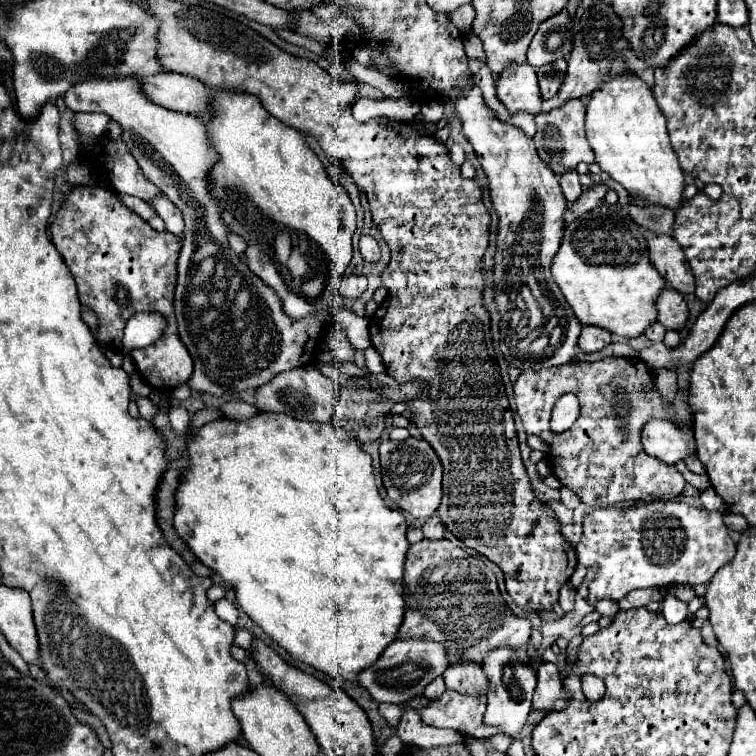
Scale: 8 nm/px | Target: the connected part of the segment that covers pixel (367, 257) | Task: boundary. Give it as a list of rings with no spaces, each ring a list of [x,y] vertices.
[[[364,235],[364,237],[360,239],[360,253],[362,253],[364,261],[370,261],[370,263],[380,261],[380,247],[378,247],[376,239],[372,239],[372,237],[368,237],[368,235]]]

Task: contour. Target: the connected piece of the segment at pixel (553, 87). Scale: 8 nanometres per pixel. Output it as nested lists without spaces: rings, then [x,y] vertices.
[[[562,61],[562,75],[558,75],[558,73],[544,73],[544,75],[538,77],[542,99],[550,99],[550,97],[554,97],[558,93],[560,85],[562,85],[562,79],[564,79],[564,73],[566,73],[566,61]]]

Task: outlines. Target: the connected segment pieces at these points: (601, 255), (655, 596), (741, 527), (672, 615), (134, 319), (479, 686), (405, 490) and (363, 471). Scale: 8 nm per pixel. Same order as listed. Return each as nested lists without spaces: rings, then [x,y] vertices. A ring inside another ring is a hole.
[[[600,205],[588,213],[588,219],[566,225],[552,275],[582,325],[596,325],[630,339],[644,335],[658,321],[656,299],[666,281],[650,263],[640,221],[620,205]]]
[[[638,589],[632,591],[630,595],[626,595],[624,599],[618,601],[620,609],[636,609],[636,607],[644,607],[650,601],[660,601],[664,597],[662,589]]]
[[[730,511],[724,513],[724,523],[726,523],[726,527],[732,529],[732,531],[746,531],[746,529],[748,529],[746,519],[744,519],[742,515],[736,515],[736,513],[730,513]]]
[[[666,593],[664,603],[662,603],[662,615],[668,623],[682,623],[684,619],[688,619],[688,607],[684,601]]]
[[[135,313],[126,324],[122,339],[122,351],[124,351],[124,365],[122,369],[126,373],[134,373],[136,367],[132,363],[130,351],[148,347],[150,343],[160,337],[160,331],[165,329],[167,322],[159,313]]]
[[[460,659],[460,661],[452,661],[450,667],[444,673],[446,679],[446,687],[448,689],[456,689],[464,695],[486,695],[486,681],[484,681],[484,673],[480,671],[480,665],[476,661],[468,661],[468,659]]]
[[[404,439],[404,441],[384,441],[380,445],[380,465],[382,481],[388,491],[388,497],[412,517],[430,517],[442,499],[442,467],[436,459],[432,447],[424,439]]]
[[[260,411],[256,417],[248,419],[248,421],[232,421],[232,419],[218,419],[218,421],[212,421],[212,423],[206,423],[194,437],[190,437],[190,443],[188,443],[188,453],[190,453],[190,467],[186,469],[188,475],[184,475],[184,483],[180,483],[180,491],[176,493],[176,531],[180,531],[180,537],[188,543],[188,547],[192,549],[192,553],[210,569],[214,569],[232,589],[236,589],[236,599],[238,599],[238,605],[242,607],[242,611],[248,613],[248,617],[258,623],[264,633],[268,637],[272,637],[284,651],[288,651],[288,655],[292,659],[298,659],[310,667],[314,667],[316,671],[322,671],[322,673],[328,673],[332,677],[338,677],[338,679],[344,679],[344,681],[356,681],[356,675],[368,667],[372,667],[376,663],[376,659],[382,655],[382,651],[392,643],[396,641],[396,633],[402,625],[402,619],[404,619],[404,561],[406,561],[406,555],[408,555],[408,549],[410,549],[410,543],[406,539],[406,529],[408,529],[408,523],[406,523],[406,517],[400,513],[400,511],[394,511],[390,509],[384,499],[380,497],[378,493],[378,487],[374,483],[374,473],[372,473],[372,457],[356,443],[356,439],[352,439],[348,433],[344,431],[338,431],[336,427],[332,427],[332,423],[308,423],[308,421],[296,421],[292,417],[284,417],[284,415],[278,415],[278,413],[268,413],[268,411]]]

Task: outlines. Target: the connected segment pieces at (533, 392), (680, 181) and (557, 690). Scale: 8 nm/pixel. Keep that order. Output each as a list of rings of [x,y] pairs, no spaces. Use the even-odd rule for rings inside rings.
[[[610,356],[590,363],[572,363],[560,365],[540,371],[524,371],[514,383],[514,401],[516,411],[526,427],[526,433],[538,435],[544,443],[548,443],[548,463],[552,473],[560,479],[560,483],[572,489],[582,503],[590,507],[612,507],[622,501],[652,501],[652,499],[676,499],[684,491],[684,477],[676,471],[676,467],[664,465],[658,459],[652,459],[644,453],[640,443],[642,427],[650,419],[672,419],[676,423],[692,425],[692,409],[688,407],[688,393],[678,391],[670,405],[666,405],[654,387],[654,373],[650,367],[635,357]],[[564,393],[574,393],[580,401],[580,417],[572,425],[572,429],[564,433],[550,431],[550,413],[558,397]]]
[[[626,73],[612,77],[606,81],[600,91],[594,91],[588,103],[586,113],[586,139],[596,155],[596,163],[602,171],[606,171],[614,181],[622,183],[624,189],[634,199],[642,199],[646,205],[660,205],[672,211],[678,211],[684,203],[684,171],[678,163],[678,157],[670,145],[668,131],[666,131],[666,119],[662,111],[658,109],[658,103],[654,101],[652,89],[636,75]]]
[[[542,663],[538,667],[538,685],[534,691],[532,707],[538,711],[564,711],[568,707],[570,695],[564,689],[560,671],[552,663]]]

